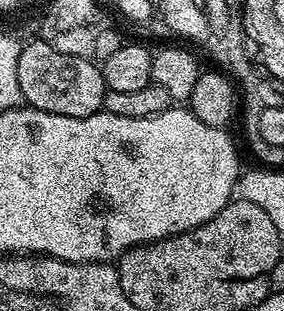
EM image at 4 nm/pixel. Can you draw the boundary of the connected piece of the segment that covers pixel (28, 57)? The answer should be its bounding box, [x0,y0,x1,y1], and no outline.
[18,41,108,119]

